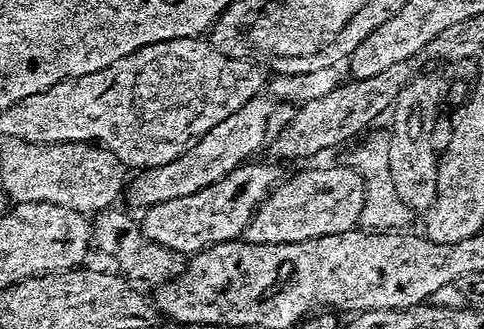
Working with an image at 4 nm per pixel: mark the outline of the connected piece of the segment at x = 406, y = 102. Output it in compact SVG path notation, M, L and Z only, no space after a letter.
M426 69L405 86L391 108L393 128L387 131L389 148L383 158L391 164L391 181L395 185L395 199L413 211L424 213L433 208L437 192L437 165L439 143L433 140L437 131L437 118L441 115L441 98L445 87L437 69Z

